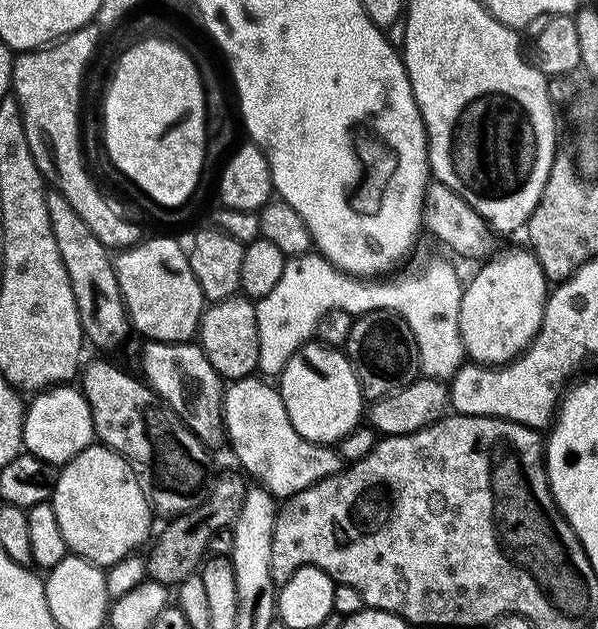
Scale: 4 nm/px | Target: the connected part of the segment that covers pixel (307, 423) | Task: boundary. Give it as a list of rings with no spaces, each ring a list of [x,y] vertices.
[[[321,342],[305,344],[288,358],[288,366],[284,366],[280,377],[280,391],[292,426],[314,444],[337,445],[353,428],[359,427],[358,419],[364,416],[364,397],[350,359],[345,351]]]

